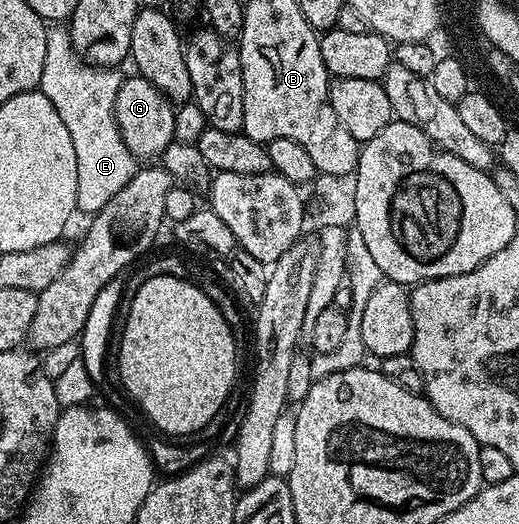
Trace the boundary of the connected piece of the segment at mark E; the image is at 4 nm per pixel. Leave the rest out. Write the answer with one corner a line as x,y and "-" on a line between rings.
54,27
46,34
46,54
44,55
44,71
40,75
40,91
48,99
52,99
52,107
56,107
56,115
60,115
64,127
68,127
68,136
72,139
72,148
76,150
76,203
78,204
77,212
93,215
99,213
100,210
108,203
108,199
112,199
112,195
117,195
120,191
124,191
124,187
128,187
128,183
134,178
136,172
136,159
132,155
132,151
128,151
128,147
124,143
124,139
120,135
120,127
116,123
116,115
114,108
116,107
116,91
120,91
124,80
123,74
118,74
119,70
114,67
103,67
100,65
88,65
80,60
79,54
76,52
69,32
62,27

